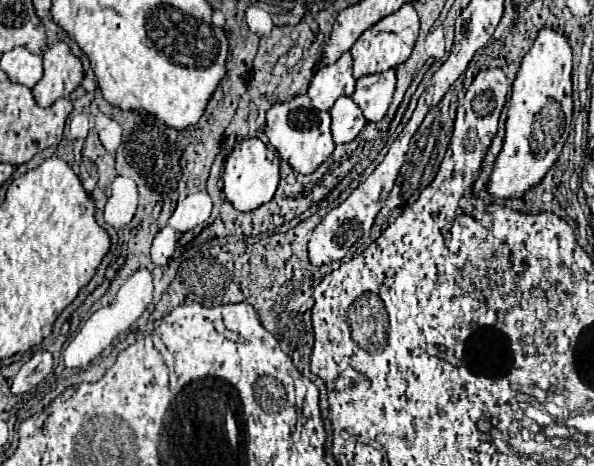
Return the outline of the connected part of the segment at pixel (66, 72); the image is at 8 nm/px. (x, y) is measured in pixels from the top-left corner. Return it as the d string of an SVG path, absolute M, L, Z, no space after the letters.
M56 41L44 57L44 77L32 87L40 107L50 107L56 99L68 97L82 81L82 61L70 51L64 41Z

